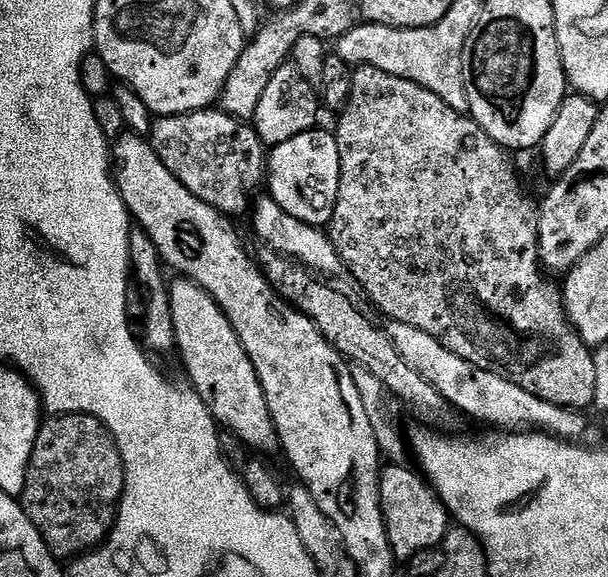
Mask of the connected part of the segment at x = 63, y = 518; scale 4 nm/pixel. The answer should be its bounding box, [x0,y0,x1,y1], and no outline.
[20,415,125,561]

